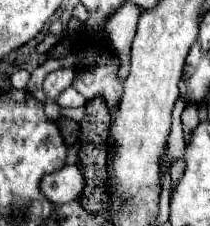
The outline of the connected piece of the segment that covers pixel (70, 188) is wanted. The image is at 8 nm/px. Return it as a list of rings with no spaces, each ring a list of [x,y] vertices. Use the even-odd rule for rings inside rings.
[[[66,165],[60,171],[54,171],[50,175],[44,175],[40,183],[44,195],[54,205],[64,205],[74,199],[80,199],[84,191],[84,175],[80,165]]]

